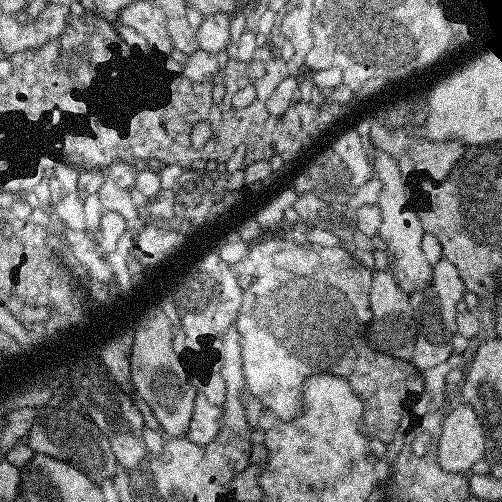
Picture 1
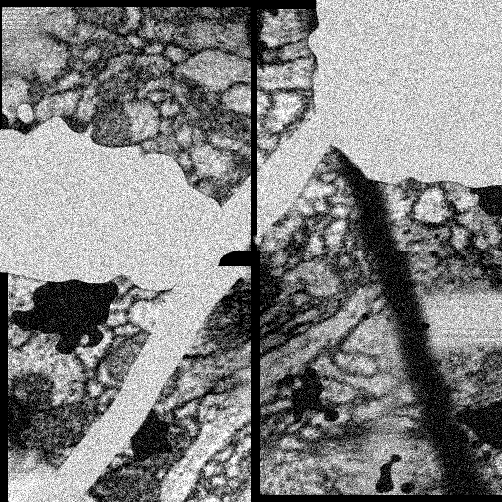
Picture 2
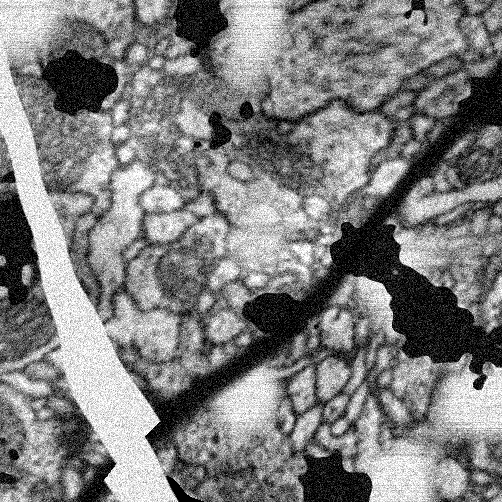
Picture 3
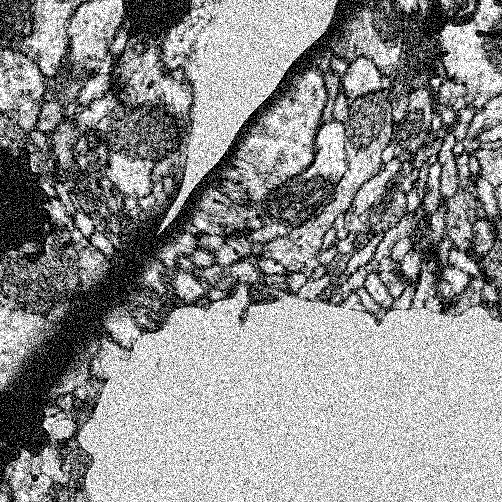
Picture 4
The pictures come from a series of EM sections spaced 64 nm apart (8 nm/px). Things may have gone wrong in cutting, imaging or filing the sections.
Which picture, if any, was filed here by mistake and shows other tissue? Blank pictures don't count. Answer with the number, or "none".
none

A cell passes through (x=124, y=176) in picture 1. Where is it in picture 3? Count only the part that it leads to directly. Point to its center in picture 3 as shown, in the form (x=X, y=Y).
(x=288, y=419)

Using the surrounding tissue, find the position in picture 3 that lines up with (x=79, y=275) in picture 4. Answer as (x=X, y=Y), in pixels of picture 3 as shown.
(x=77, y=176)

